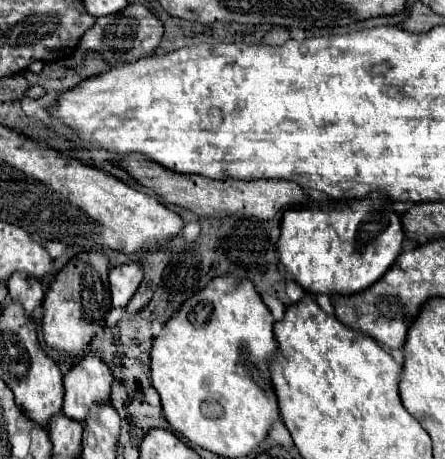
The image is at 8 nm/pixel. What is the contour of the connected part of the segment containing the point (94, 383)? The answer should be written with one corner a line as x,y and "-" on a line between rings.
91,350
63,376
65,402
63,412
83,422
93,402
107,402
111,392
113,374
107,364
101,360
99,350

